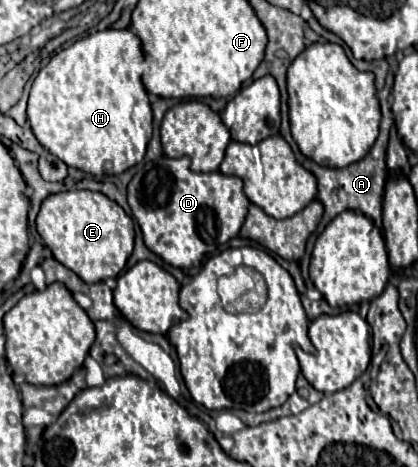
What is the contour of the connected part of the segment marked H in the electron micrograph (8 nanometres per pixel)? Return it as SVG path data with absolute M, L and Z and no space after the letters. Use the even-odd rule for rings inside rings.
M108 28L74 42L70 48L64 48L38 72L30 88L26 114L36 140L66 166L92 176L114 176L126 172L144 158L152 136L152 108L142 84L142 72L142 44L130 28Z

